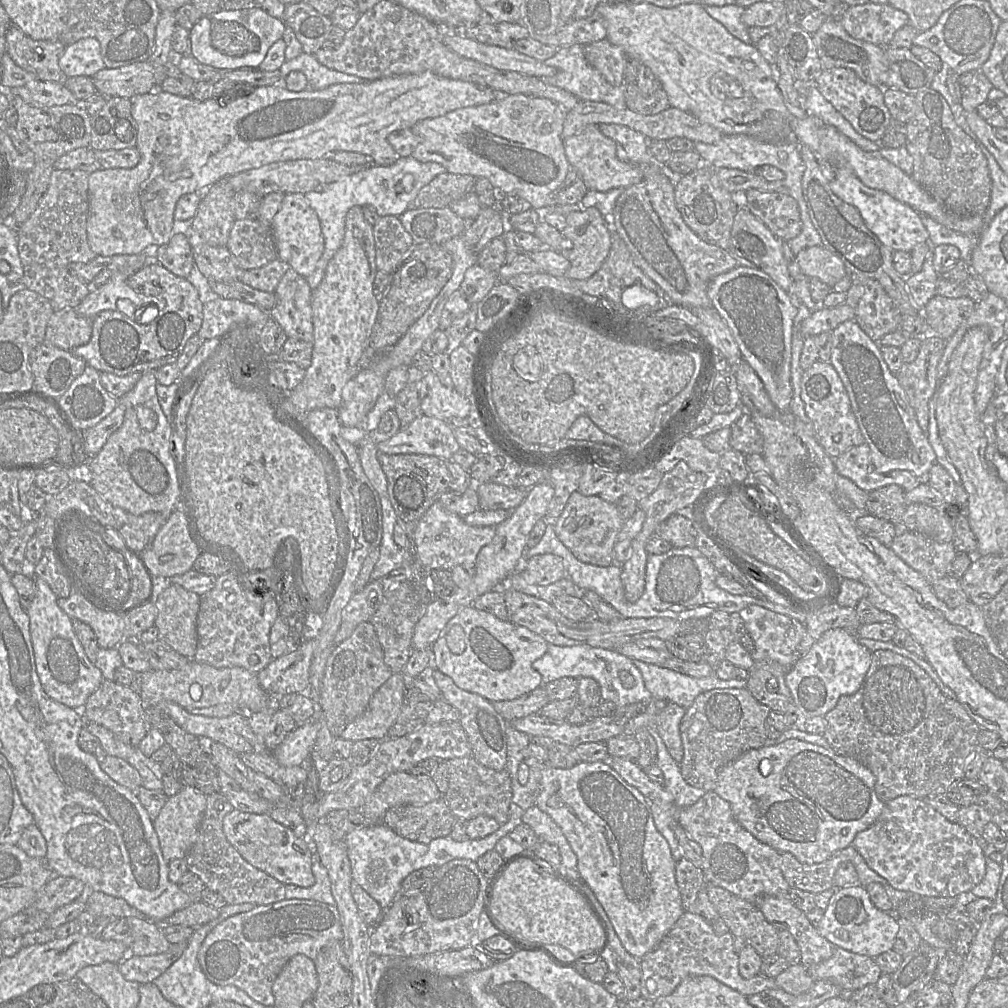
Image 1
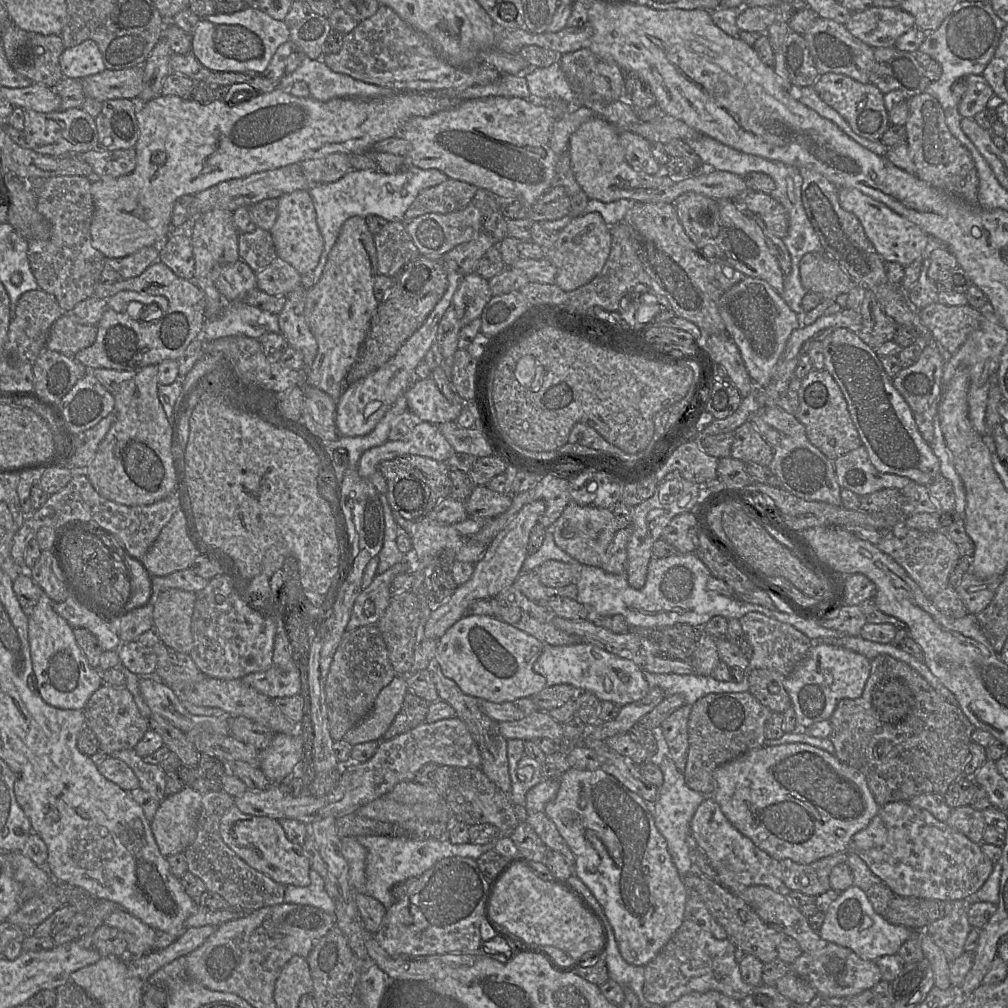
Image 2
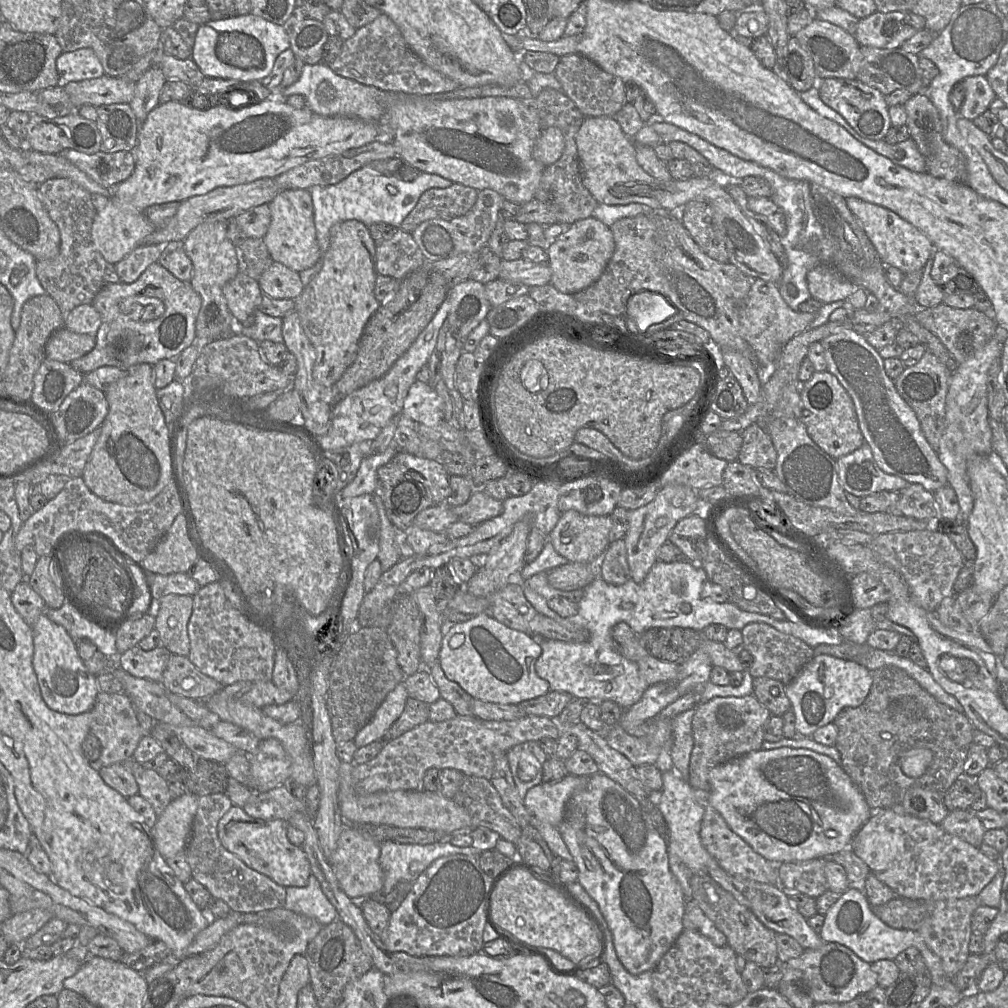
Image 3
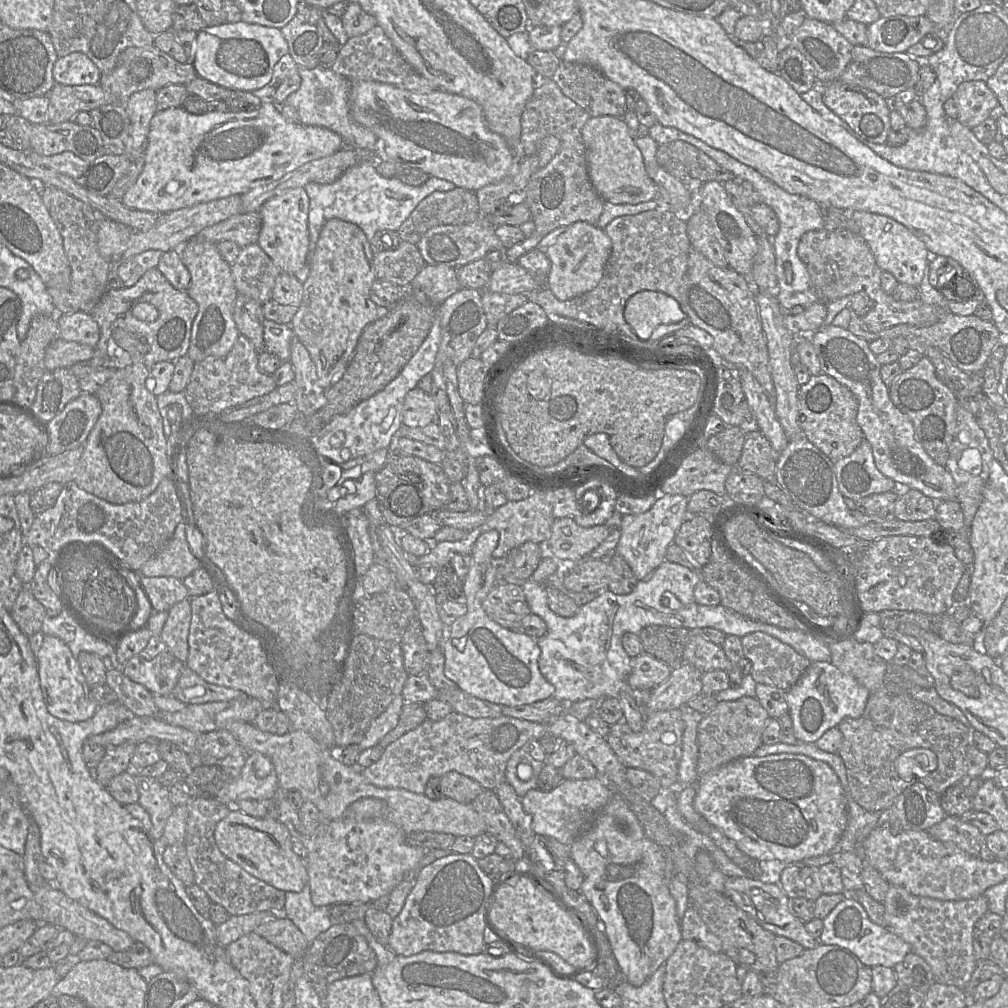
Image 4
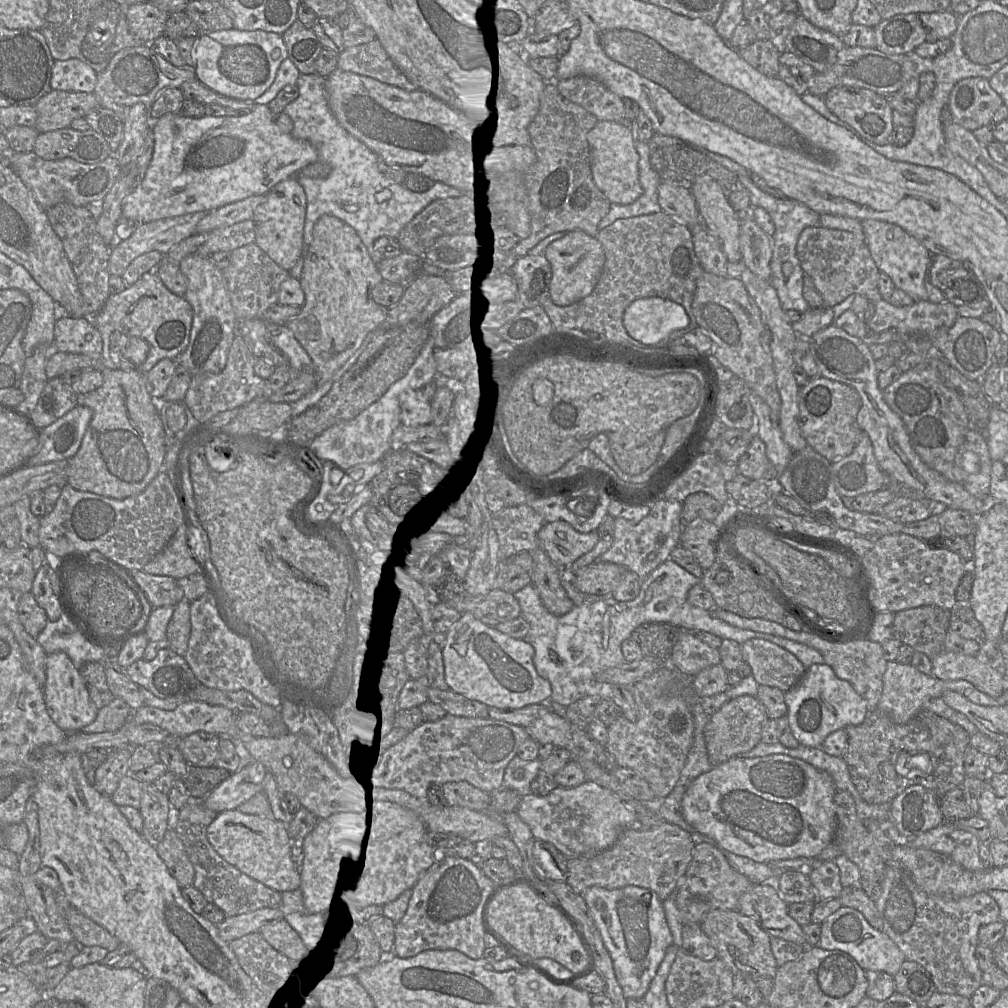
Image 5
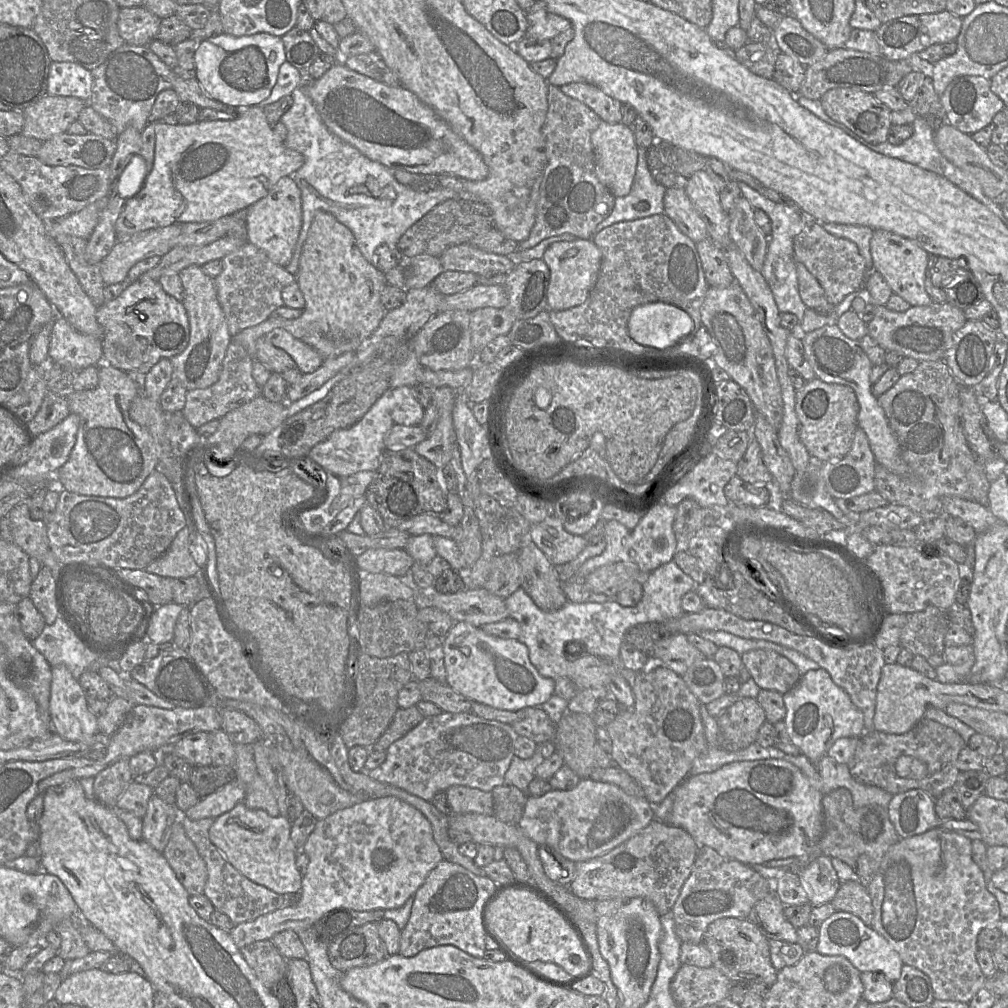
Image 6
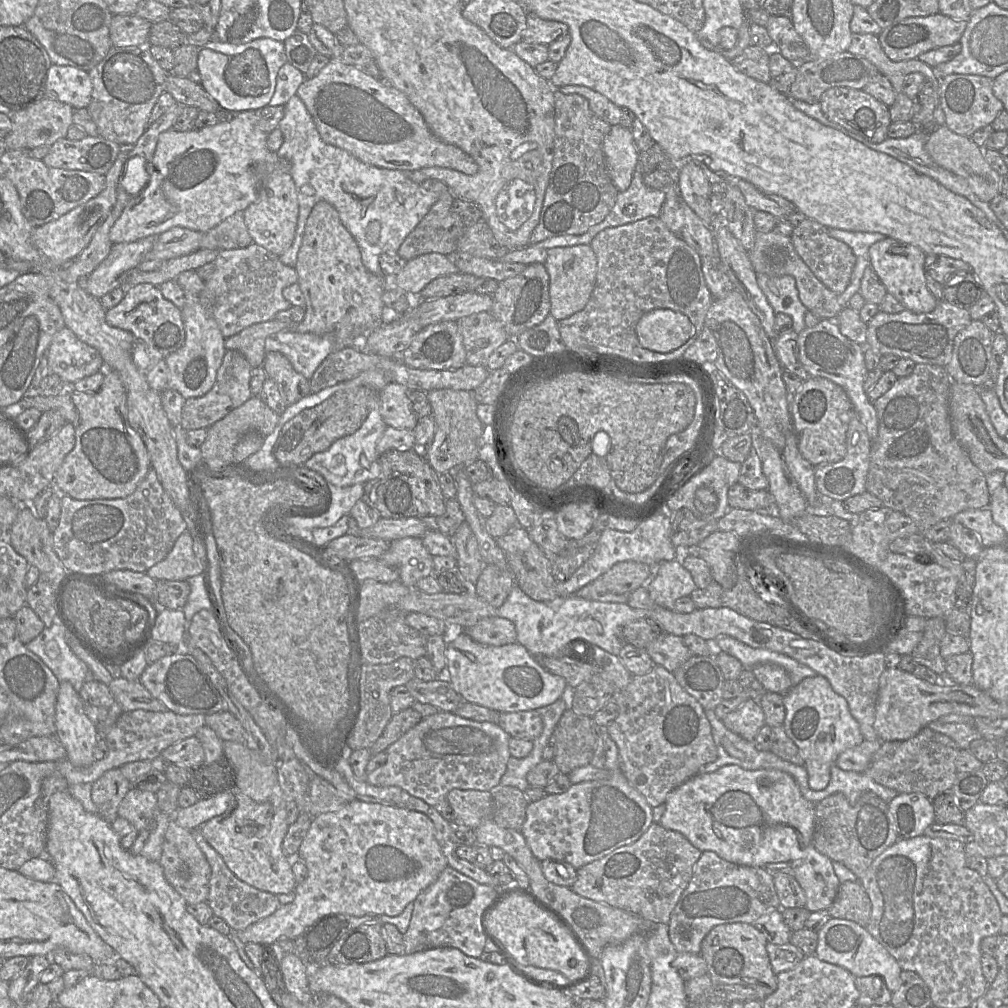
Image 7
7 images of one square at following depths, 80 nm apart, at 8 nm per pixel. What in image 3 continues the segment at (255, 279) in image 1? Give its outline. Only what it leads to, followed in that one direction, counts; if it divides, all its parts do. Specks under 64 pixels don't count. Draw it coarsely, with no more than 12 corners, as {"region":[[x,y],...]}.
{"region":[[274,261],[258,279],[263,294],[296,300],[299,273]]}

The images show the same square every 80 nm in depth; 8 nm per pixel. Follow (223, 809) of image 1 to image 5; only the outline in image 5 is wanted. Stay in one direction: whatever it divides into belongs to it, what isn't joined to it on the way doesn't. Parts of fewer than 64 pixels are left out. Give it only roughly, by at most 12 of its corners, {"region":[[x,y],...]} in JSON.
{"region":[[195,800],[175,831],[193,887],[227,916],[280,908],[280,892],[242,873],[210,844],[218,813]]}

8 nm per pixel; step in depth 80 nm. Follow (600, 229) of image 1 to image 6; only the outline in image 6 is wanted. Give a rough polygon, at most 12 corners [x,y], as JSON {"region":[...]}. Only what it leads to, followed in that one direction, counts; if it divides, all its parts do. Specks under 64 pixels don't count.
{"region":[[593,240],[555,242],[547,310],[584,303],[598,280]]}

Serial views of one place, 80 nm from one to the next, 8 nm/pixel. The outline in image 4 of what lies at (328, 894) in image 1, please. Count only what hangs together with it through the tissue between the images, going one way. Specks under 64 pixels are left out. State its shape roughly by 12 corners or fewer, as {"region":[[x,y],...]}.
{"region":[[309,881],[285,893],[284,913],[312,943],[332,926],[330,906],[315,906]]}

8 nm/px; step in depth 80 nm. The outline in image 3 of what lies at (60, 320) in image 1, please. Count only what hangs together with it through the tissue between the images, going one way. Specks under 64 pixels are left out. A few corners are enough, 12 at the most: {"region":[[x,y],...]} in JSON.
{"region":[[65,326],[45,345],[45,358],[71,363],[89,353],[96,336]]}

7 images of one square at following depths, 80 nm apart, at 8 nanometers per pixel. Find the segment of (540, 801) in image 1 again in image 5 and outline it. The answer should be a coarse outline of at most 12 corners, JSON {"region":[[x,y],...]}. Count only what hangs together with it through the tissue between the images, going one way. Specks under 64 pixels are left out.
{"region":[[638,886],[583,898],[626,999],[673,944],[663,901]]}

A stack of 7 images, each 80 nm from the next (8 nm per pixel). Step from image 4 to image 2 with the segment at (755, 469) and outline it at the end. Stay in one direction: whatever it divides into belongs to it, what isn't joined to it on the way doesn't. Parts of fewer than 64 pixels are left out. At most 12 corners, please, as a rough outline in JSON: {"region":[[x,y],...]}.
{"region":[[746,421],[734,431],[730,456],[769,466],[773,449]]}

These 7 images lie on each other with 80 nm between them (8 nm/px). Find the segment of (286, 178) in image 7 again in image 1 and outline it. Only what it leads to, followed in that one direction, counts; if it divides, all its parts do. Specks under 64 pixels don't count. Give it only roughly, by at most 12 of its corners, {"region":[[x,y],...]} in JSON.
{"region":[[304,194],[284,196],[272,220],[278,258],[311,275],[323,254]]}

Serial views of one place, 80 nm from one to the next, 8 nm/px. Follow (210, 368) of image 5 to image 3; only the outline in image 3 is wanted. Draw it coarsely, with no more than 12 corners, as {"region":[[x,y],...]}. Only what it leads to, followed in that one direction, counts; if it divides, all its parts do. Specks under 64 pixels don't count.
{"region":[[229,221],[205,222],[184,240],[202,305],[200,350],[232,335],[223,286],[239,272]]}

